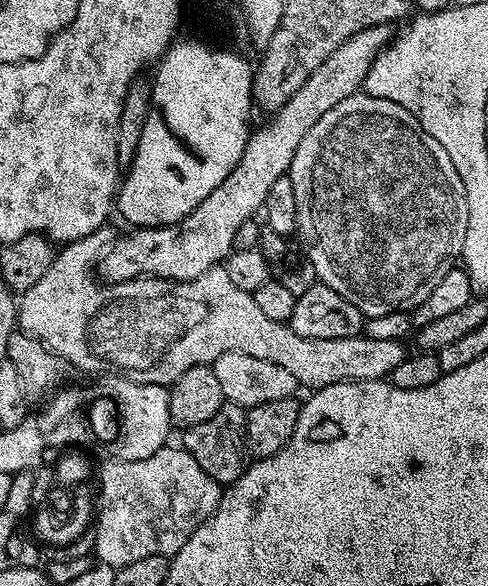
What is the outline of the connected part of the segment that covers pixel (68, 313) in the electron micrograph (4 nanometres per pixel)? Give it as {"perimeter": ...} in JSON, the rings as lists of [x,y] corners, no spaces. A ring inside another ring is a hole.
{"perimeter":[[[102,227],[86,238],[63,245],[53,255],[46,274],[42,274],[42,278],[18,300],[19,331],[42,341],[51,352],[72,363],[73,369],[170,386],[194,366],[210,366],[222,354],[241,352],[274,362],[274,366],[283,366],[289,374],[294,374],[297,385],[304,387],[305,384],[308,390],[315,390],[351,380],[391,377],[394,366],[405,358],[405,345],[390,338],[370,338],[363,334],[350,338],[302,338],[294,334],[288,324],[266,318],[254,303],[252,293],[238,290],[223,266],[206,270],[206,274],[198,274],[198,278],[186,282],[159,280],[156,276],[140,276],[121,284],[101,282],[94,269],[109,243],[108,231],[107,227]]]}

